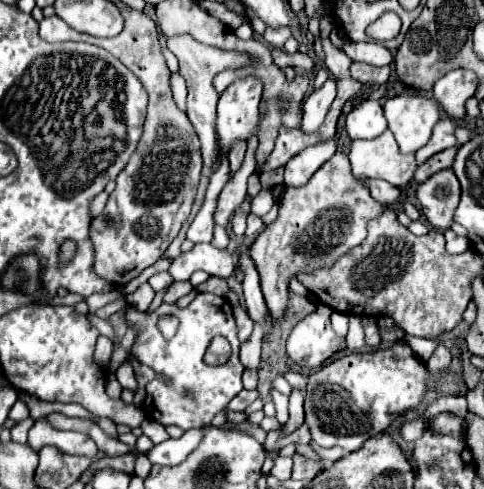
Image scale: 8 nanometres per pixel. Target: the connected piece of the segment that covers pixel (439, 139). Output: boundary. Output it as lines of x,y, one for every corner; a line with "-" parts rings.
443,116
443,118
435,124
435,128
433,128
429,144
420,148
419,152
416,152
417,165
423,164
427,158
441,152
441,150
445,150
445,148
455,146
455,144
457,144
457,140
455,140
455,136
453,136
455,128
457,128
457,122
451,120
451,118
447,118
447,116

